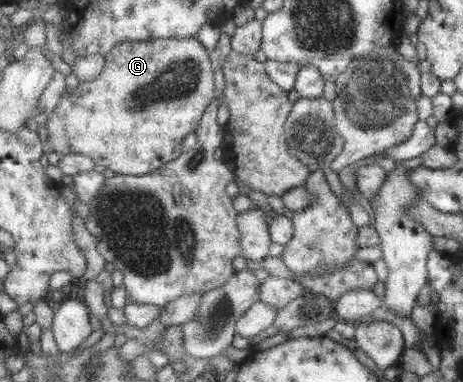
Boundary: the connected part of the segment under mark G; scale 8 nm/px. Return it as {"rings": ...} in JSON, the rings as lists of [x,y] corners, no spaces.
{"rings":[[[194,37],[190,39],[160,38],[148,41],[125,41],[118,44],[105,56],[107,62],[100,77],[94,81],[80,82],[75,89],[63,93],[56,108],[52,111],[52,115],[46,123],[46,128],[48,129],[48,139],[53,151],[59,154],[60,157],[69,153],[89,155],[94,158],[94,161],[98,165],[103,165],[105,168],[112,170],[115,174],[124,174],[127,176],[146,175],[150,172],[156,172],[157,169],[160,169],[164,164],[177,160],[184,153],[184,151],[182,151],[182,141],[184,141],[184,137],[186,137],[188,133],[196,133],[202,118],[215,99],[217,81],[215,80],[215,73],[212,71],[212,61],[210,61],[209,52],[207,47],[198,38]]]}

